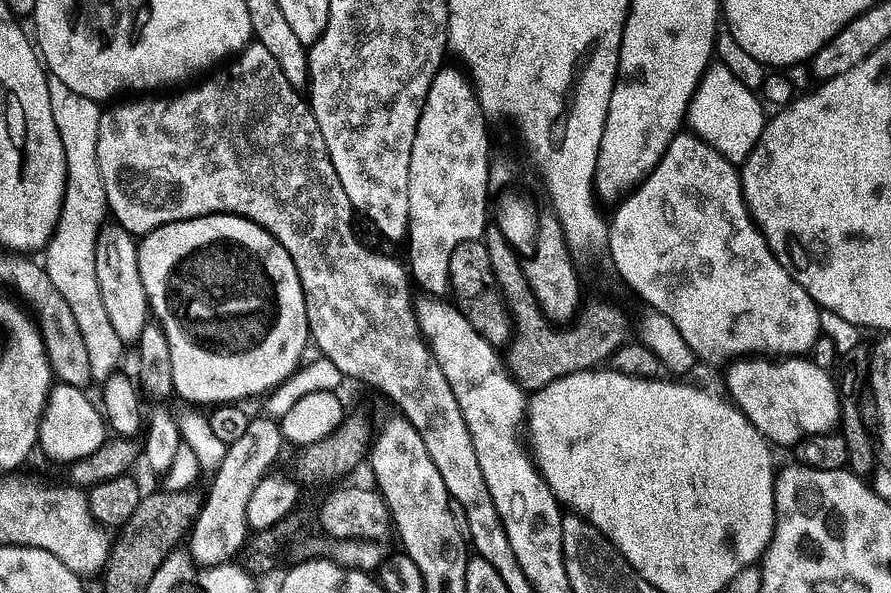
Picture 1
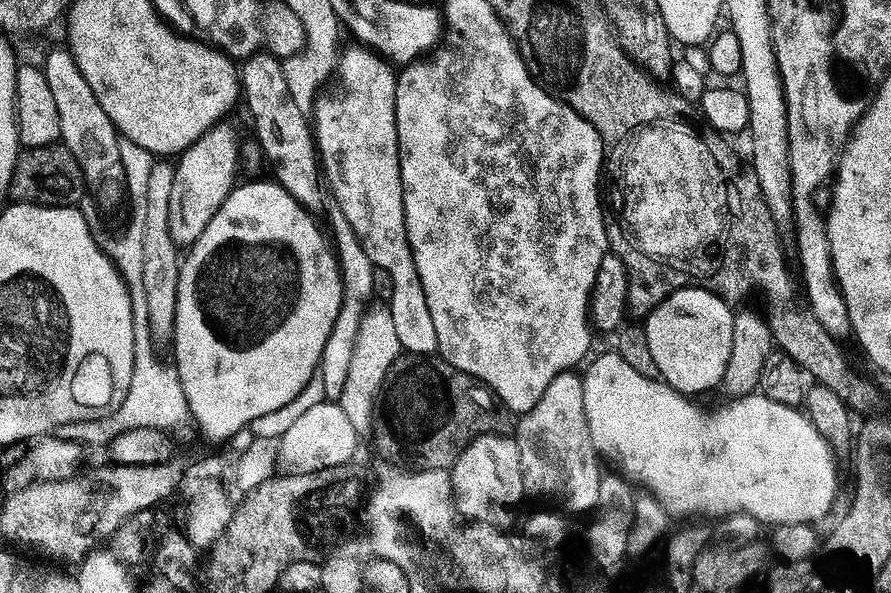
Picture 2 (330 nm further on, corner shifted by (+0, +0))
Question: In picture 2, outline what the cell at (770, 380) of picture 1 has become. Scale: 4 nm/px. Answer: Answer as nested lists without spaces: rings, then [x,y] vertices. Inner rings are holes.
[[[685,286],[662,302],[646,317],[646,331],[650,338],[650,350],[658,362],[660,380],[669,384],[675,392],[683,392],[689,398],[696,398],[699,392],[719,389],[724,381],[726,366],[730,362],[730,346],[734,346],[736,316],[733,305],[723,296],[704,286]]]

